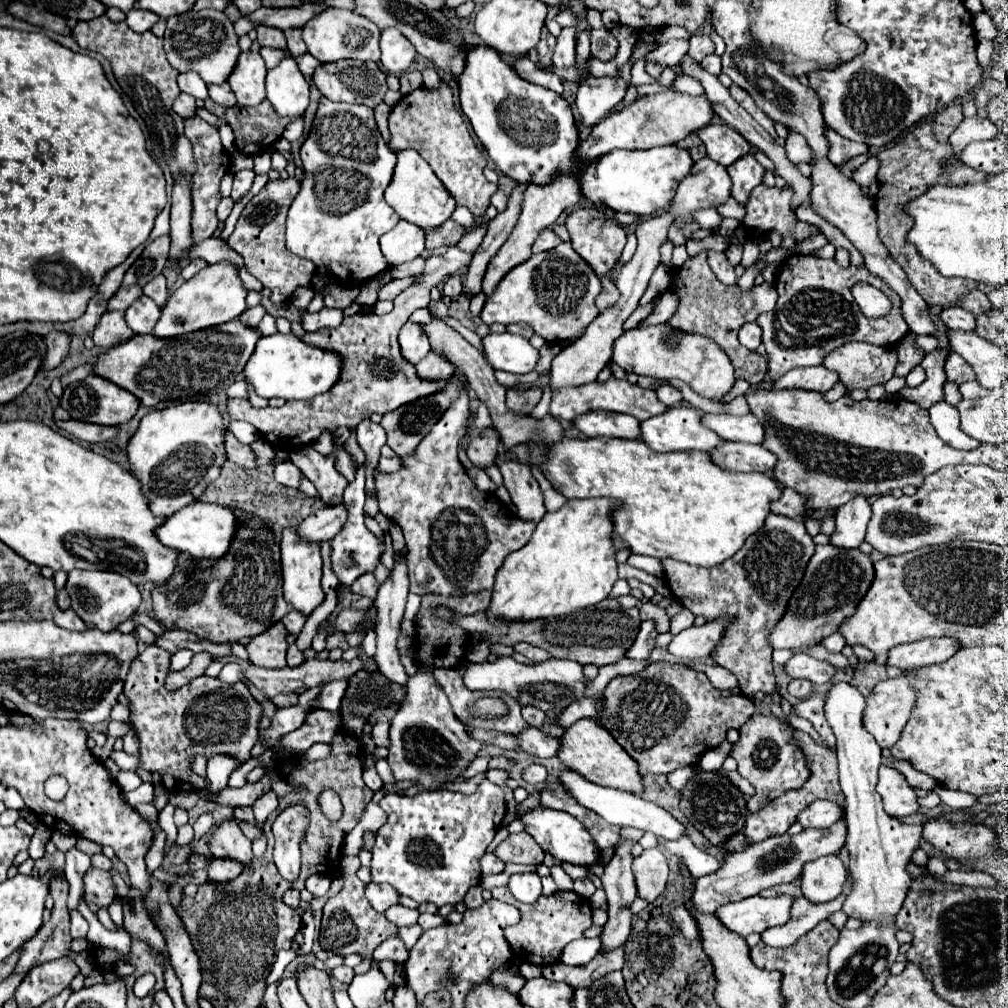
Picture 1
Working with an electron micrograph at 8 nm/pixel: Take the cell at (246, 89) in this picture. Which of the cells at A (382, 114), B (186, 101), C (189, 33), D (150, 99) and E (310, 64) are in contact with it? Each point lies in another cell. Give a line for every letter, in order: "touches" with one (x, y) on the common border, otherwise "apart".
A: apart
B: apart
C: touches (234, 66)
D: apart
E: apart

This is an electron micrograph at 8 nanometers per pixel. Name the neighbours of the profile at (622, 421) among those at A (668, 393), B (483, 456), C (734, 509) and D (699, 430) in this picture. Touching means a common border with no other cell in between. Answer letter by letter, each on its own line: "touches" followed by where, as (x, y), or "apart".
A: apart
B: apart
C: touches (613, 437)
D: touches (640, 430)

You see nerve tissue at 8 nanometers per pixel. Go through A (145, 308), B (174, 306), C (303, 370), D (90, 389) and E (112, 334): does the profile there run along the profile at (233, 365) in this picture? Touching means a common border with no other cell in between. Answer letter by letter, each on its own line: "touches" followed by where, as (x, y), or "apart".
A: touches (143, 334)
B: touches (194, 330)
C: touches (249, 358)
D: touches (119, 386)
E: touches (119, 344)

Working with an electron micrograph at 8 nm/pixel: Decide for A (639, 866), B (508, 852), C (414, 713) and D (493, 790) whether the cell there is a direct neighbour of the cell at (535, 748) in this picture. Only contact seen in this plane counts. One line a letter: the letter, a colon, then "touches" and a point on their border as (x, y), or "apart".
A: apart
B: apart
C: touches (518, 742)
D: apart

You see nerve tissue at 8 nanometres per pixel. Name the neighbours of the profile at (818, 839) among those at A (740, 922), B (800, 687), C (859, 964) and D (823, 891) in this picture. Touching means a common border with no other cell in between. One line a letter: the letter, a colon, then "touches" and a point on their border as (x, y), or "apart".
A: touches (737, 901)
B: apart
C: touches (846, 830)
D: touches (812, 860)

